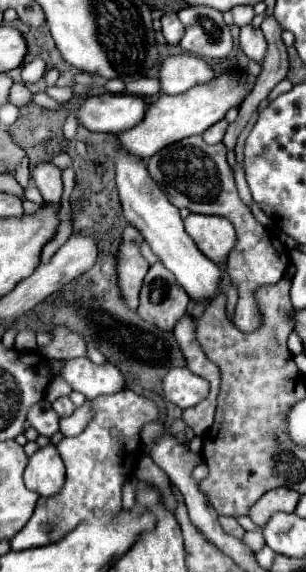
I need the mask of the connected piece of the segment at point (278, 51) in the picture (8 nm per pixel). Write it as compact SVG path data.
M266 16L264 22L262 22L262 32L264 32L266 42L268 42L268 50L266 50L266 56L264 56L264 62L262 62L262 74L258 76L252 92L246 96L244 104L240 106L236 122L228 126L228 132L222 140L228 150L234 150L236 140L238 140L240 132L244 130L244 126L248 124L250 116L258 110L260 102L268 98L272 88L280 80L284 80L286 74L288 74L288 52L286 52L284 42L280 40L282 28L278 26L278 22L272 16Z

